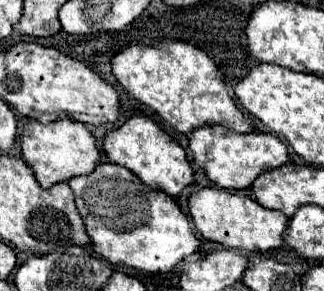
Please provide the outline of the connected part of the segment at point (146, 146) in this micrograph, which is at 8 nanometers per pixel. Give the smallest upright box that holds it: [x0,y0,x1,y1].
[103,116,193,196]

